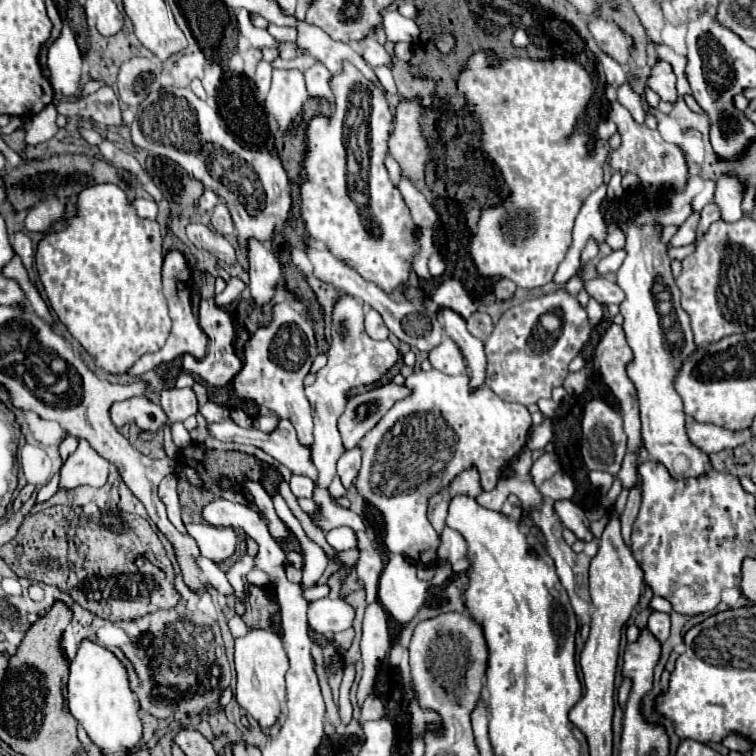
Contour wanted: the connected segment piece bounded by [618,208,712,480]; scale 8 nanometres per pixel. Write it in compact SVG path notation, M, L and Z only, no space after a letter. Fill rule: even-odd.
M654 208L644 210L640 214L640 220L634 220L626 232L626 258L618 268L618 286L626 294L626 300L620 304L620 314L624 316L628 346L632 348L632 360L630 364L626 364L626 370L640 402L642 442L650 454L650 460L666 466L670 476L678 480L704 476L712 468L708 454L700 448L694 448L694 444L690 444L690 438L686 436L686 414L682 408L682 398L674 386L676 376L682 370L682 362L694 352L696 344L692 338L688 314L680 306L680 292L670 272L666 246L658 240L660 230L654 226L654 216ZM666 330L682 332L684 348L678 354L670 350Z

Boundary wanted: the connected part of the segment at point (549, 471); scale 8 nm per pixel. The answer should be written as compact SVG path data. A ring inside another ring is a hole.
M542 454L538 460L534 460L532 468L530 468L530 478L536 486L540 486L544 480L548 480L556 470L560 468L558 458L556 458L556 466L554 466L554 454Z

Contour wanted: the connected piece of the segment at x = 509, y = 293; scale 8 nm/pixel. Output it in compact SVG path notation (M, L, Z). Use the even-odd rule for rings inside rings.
M498 280L494 286L494 294L498 300L510 300L514 296L514 290L516 290L516 284L510 280Z

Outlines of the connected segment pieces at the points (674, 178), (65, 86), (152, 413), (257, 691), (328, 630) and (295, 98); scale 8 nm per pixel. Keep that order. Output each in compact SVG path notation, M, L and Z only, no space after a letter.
M618 100L612 102L612 106L610 106L610 118L616 122L618 132L622 136L620 148L610 152L610 164L616 172L620 172L622 176L632 172L638 178L642 178L644 184L652 184L654 188L666 188L666 190L684 188L684 184L688 180L688 166L686 166L686 158L678 146L666 142L658 130L650 130L648 126L638 124Z
M64 26L58 40L48 48L48 68L52 72L52 88L64 96L76 96L80 90L82 52L76 44L74 32Z
M136 396L116 402L110 408L110 418L116 426L136 422L138 428L150 428L150 430L158 430L168 424L168 416L164 408L152 402L148 396Z
M250 630L244 638L236 640L234 646L236 660L236 700L252 716L260 728L272 728L282 714L286 702L286 682L284 674L288 670L288 658L280 636L274 630Z
M322 598L310 604L308 608L308 624L312 630L328 636L328 634L336 634L342 630L348 630L354 622L354 608L338 598Z
M274 70L272 72L272 86L270 86L270 92L268 92L264 103L264 111L268 116L268 122L272 124L270 138L272 138L272 134L288 131L288 128L292 126L292 120L300 114L302 104L306 102L306 98L308 98L308 92L306 92L304 76L302 76L300 70Z

